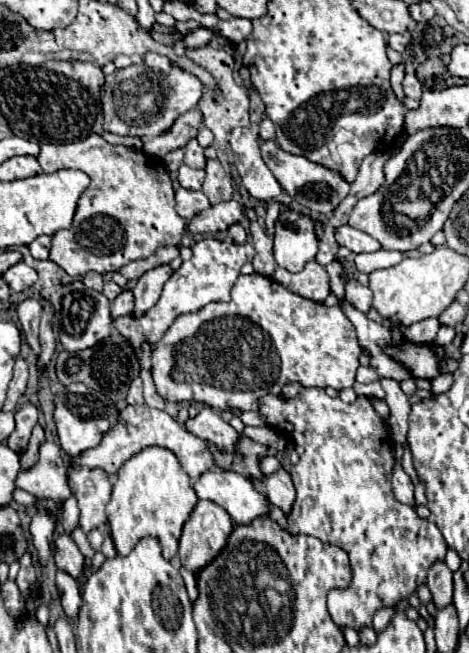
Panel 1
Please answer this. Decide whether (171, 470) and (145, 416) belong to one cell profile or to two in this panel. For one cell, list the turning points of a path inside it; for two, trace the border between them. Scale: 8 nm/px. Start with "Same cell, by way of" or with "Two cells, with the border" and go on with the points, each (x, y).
Two cells, with the border (114, 476), (130, 457), (133, 457), (146, 447), (158, 446), (170, 449), (172, 453), (176, 454), (184, 471), (191, 477), (193, 482)

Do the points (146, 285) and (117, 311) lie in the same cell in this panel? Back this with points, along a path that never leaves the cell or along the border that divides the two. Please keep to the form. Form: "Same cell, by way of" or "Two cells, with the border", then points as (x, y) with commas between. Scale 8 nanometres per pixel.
Two cells, with the border (130, 286), (135, 301), (133, 314)

